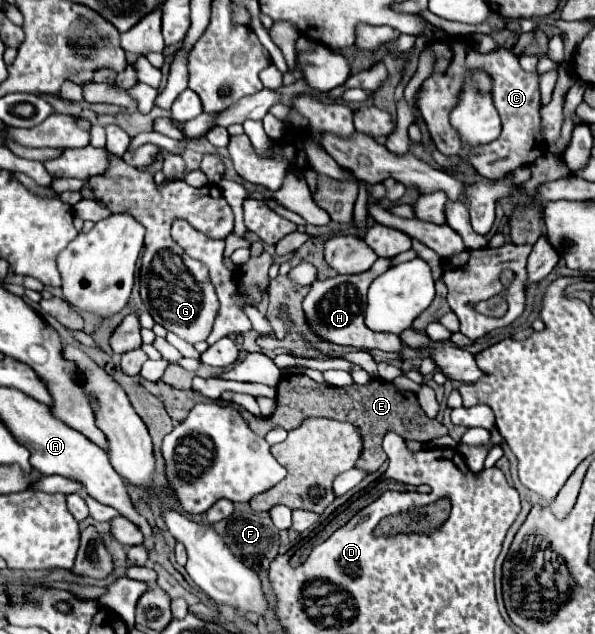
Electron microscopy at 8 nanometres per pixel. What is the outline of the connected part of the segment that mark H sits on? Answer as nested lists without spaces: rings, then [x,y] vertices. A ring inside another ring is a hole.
[[[377,259],[371,269],[359,275],[337,275],[333,279],[325,281],[315,281],[309,289],[309,293],[303,299],[303,311],[305,319],[311,327],[311,331],[321,339],[329,341],[335,345],[345,345],[345,347],[355,347],[355,349],[381,349],[381,351],[393,351],[399,353],[403,343],[397,335],[387,335],[387,333],[371,333],[367,331],[363,323],[363,303],[367,299],[367,289],[373,283],[375,277],[385,273],[389,269],[391,259]]]

